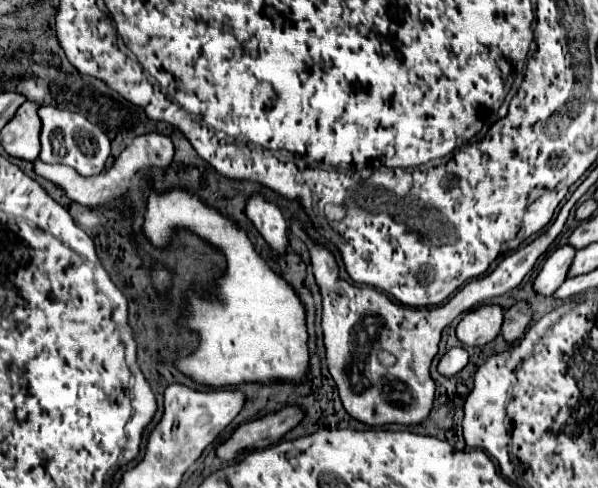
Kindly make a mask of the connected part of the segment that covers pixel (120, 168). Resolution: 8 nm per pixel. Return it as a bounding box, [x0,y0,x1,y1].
[35,133,173,207]

